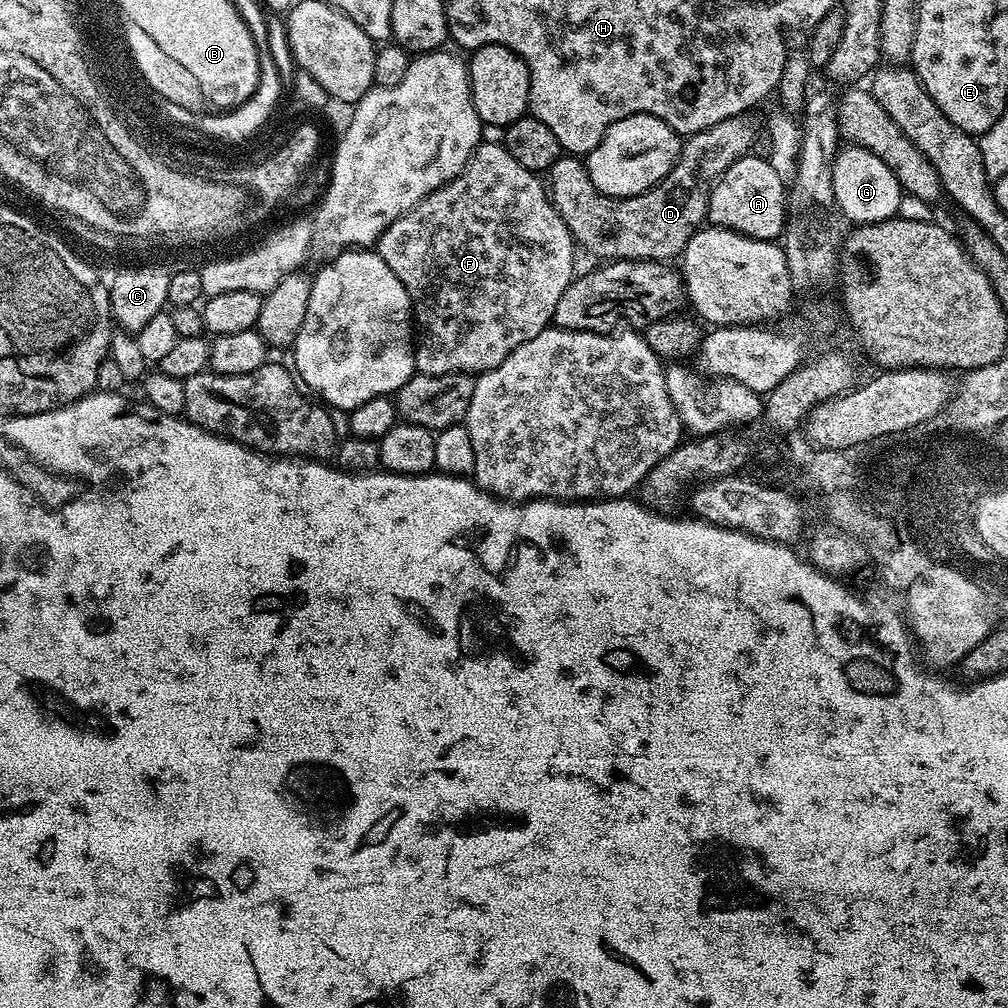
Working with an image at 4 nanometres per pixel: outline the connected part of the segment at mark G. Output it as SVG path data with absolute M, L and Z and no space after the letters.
M844 146L835 153L833 162L833 188L836 206L845 221L853 225L877 224L891 220L899 213L902 189L898 178L870 150L855 146Z

